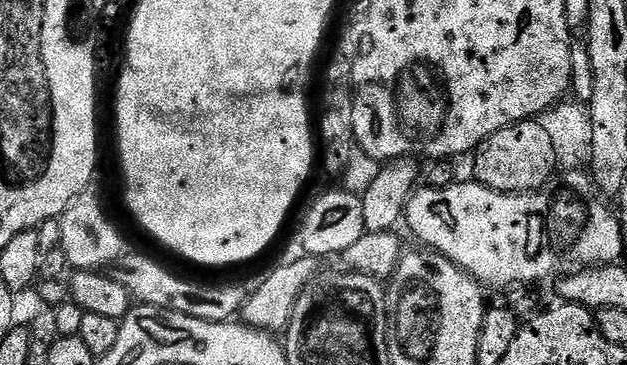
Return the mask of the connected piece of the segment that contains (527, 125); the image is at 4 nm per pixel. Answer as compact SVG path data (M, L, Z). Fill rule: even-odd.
M538 119L518 120L516 124L505 126L489 138L485 138L479 143L479 147L473 153L475 159L475 176L478 183L487 188L492 188L498 192L517 192L520 194L530 194L536 190L542 189L556 175L557 161L554 154L553 143L551 142L547 131L545 131Z

